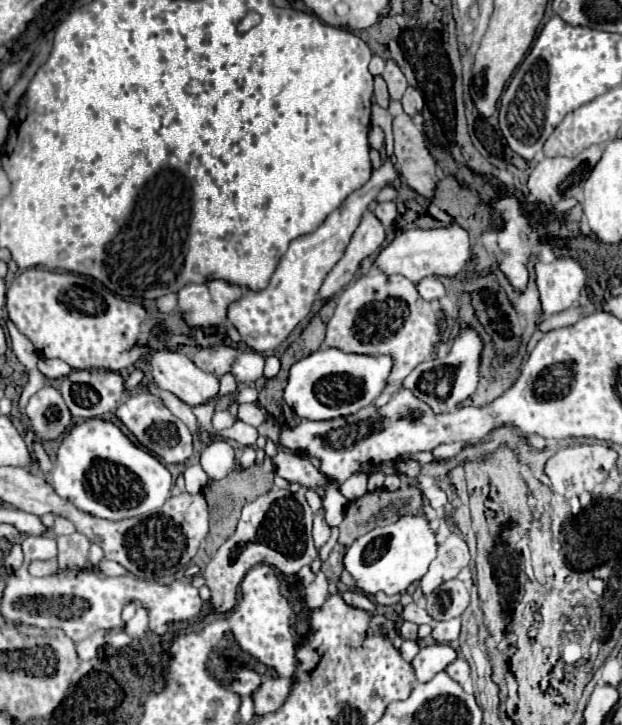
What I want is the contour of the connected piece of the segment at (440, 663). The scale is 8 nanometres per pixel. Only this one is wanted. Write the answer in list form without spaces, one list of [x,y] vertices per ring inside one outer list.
[[[429,645],[423,647],[415,659],[411,661],[411,667],[415,671],[417,681],[427,683],[429,679],[433,679],[433,675],[437,675],[439,671],[443,671],[449,663],[453,663],[457,657],[455,649],[451,649],[449,645]]]

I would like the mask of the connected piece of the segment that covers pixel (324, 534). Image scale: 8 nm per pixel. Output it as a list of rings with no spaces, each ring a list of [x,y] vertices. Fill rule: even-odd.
[[[317,513],[315,515],[315,523],[313,523],[313,541],[315,541],[315,547],[321,549],[327,543],[329,535],[331,535],[331,527],[325,523],[323,515]]]

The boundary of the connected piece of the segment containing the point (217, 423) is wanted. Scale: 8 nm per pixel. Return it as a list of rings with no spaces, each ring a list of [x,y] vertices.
[[[215,411],[215,415],[213,415],[213,427],[219,431],[231,427],[235,421],[237,421],[237,417],[233,417],[231,413],[225,413],[225,411]]]

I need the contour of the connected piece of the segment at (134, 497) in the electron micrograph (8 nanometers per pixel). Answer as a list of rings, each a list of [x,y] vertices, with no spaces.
[[[87,419],[63,437],[51,483],[57,495],[73,503],[79,511],[109,521],[145,515],[161,507],[173,489],[167,467],[131,443],[117,425],[103,419]]]

